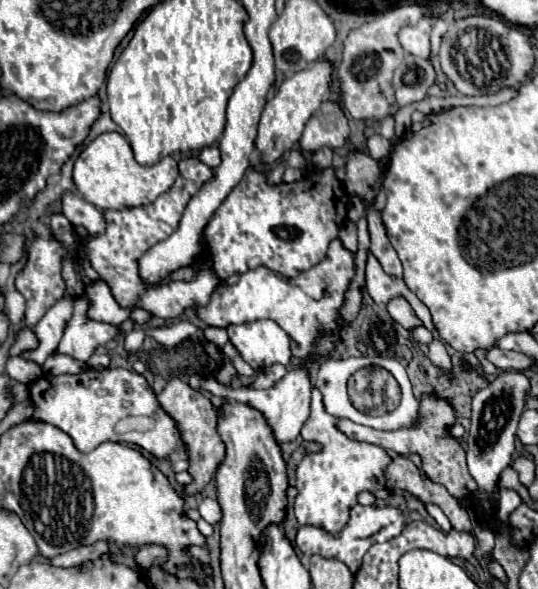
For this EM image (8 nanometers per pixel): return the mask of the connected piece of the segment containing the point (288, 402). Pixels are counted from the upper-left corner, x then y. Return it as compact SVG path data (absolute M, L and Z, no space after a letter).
M290 370L278 384L274 384L272 388L266 388L266 390L227 388L215 379L207 380L207 383L206 389L210 393L222 398L234 398L234 400L238 400L242 404L248 404L248 406L256 408L258 412L262 412L262 416L266 418L266 422L272 430L272 436L276 438L278 444L294 442L300 436L302 424L310 416L310 390L312 390L312 384L310 384L310 378L306 376L304 370Z

